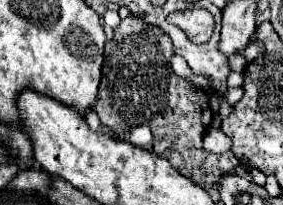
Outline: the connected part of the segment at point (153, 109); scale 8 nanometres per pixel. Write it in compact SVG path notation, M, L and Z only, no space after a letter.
M136 16L124 18L114 30L114 38L106 42L102 82L94 110L100 122L120 140L128 140L132 128L148 124L154 136L148 146L152 154L168 158L180 174L192 178L192 182L200 186L216 184L240 162L236 162L236 156L230 150L214 154L202 148L204 134L212 124L208 94L172 72L172 54L174 50L170 38L160 28L146 24Z

